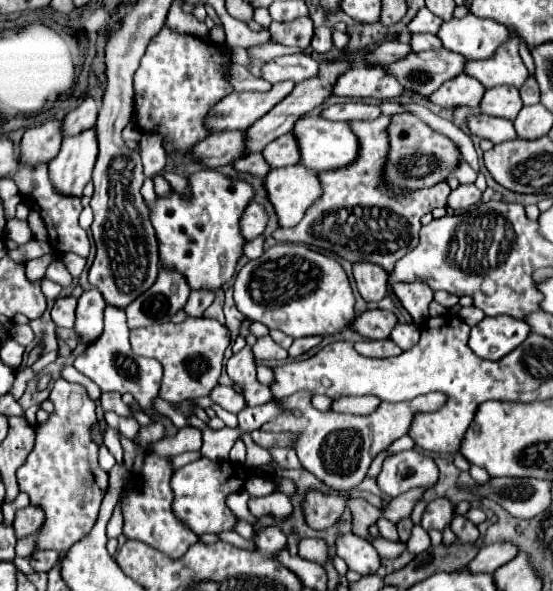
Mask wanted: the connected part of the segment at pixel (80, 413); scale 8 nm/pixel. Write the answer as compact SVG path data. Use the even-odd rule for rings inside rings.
M57 379L49 401L55 405L55 413L47 423L39 425L35 449L17 471L17 477L21 491L31 497L31 505L39 505L45 511L45 523L37 539L37 549L67 551L95 525L109 477L99 467L99 447L91 441L91 425L97 419L95 403L89 399L85 387Z

